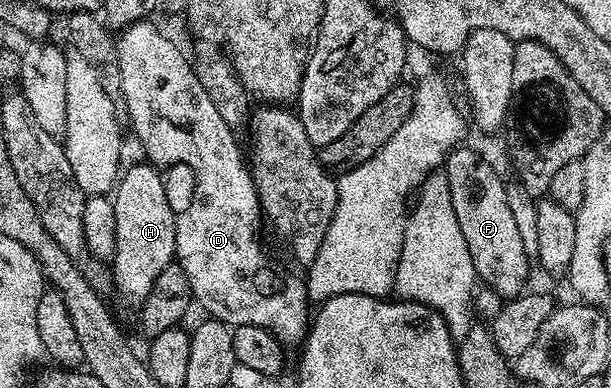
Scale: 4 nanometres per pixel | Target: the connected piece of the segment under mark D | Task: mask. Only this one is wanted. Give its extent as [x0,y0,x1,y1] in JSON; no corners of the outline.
[115,19,313,346]

